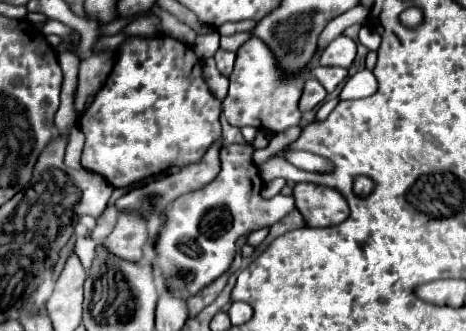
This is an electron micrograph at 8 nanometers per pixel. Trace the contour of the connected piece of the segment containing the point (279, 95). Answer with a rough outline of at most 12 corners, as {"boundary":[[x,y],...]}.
{"boundary":[[251,37],[236,54],[225,119],[285,131],[301,121],[311,65],[283,79]]}

